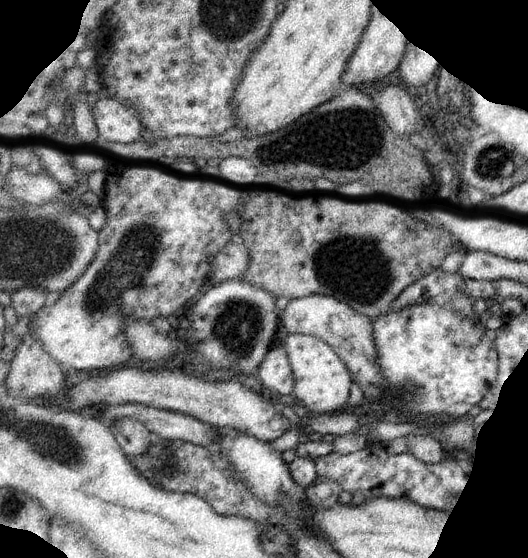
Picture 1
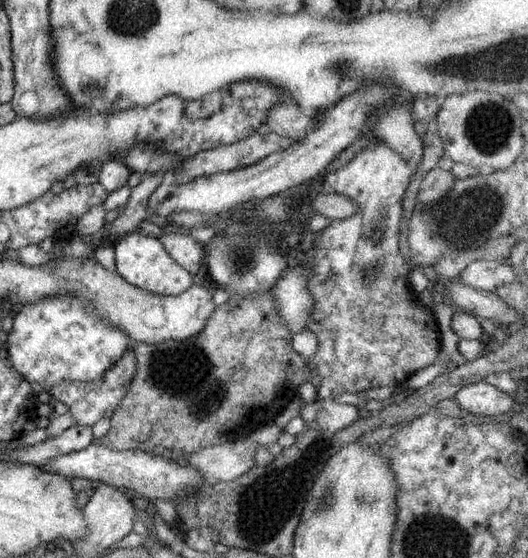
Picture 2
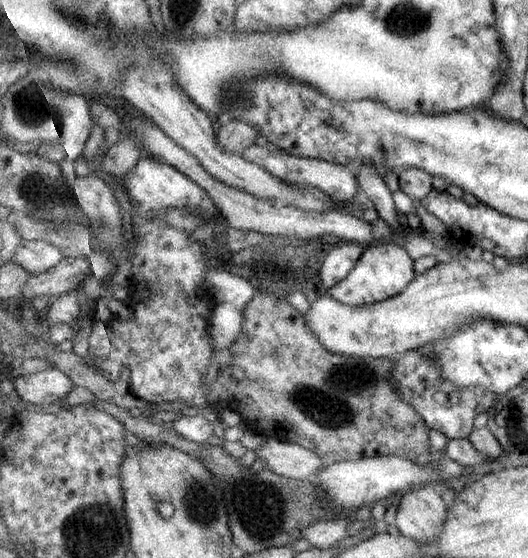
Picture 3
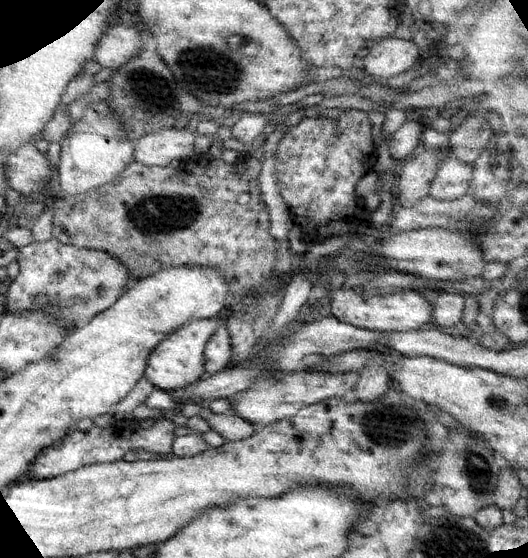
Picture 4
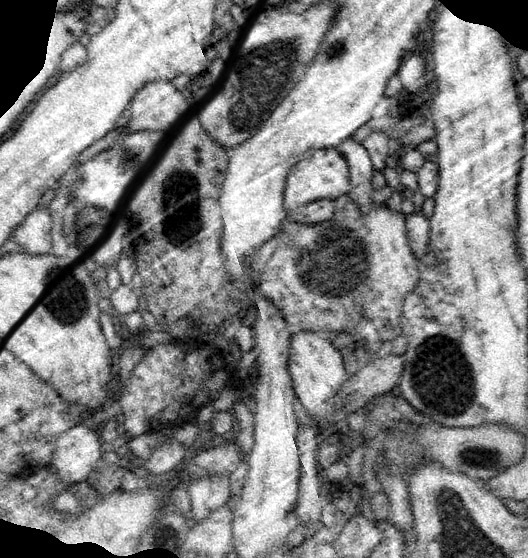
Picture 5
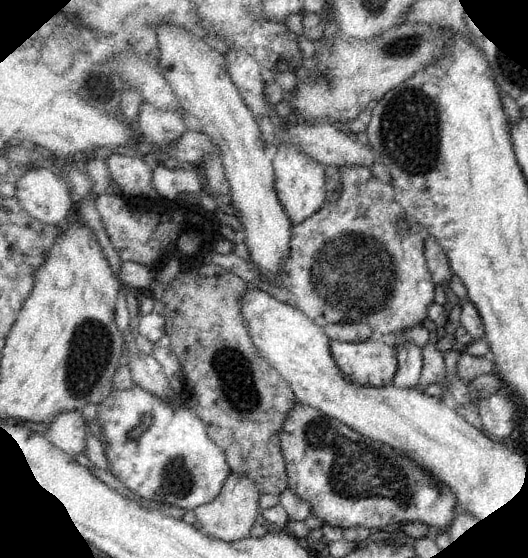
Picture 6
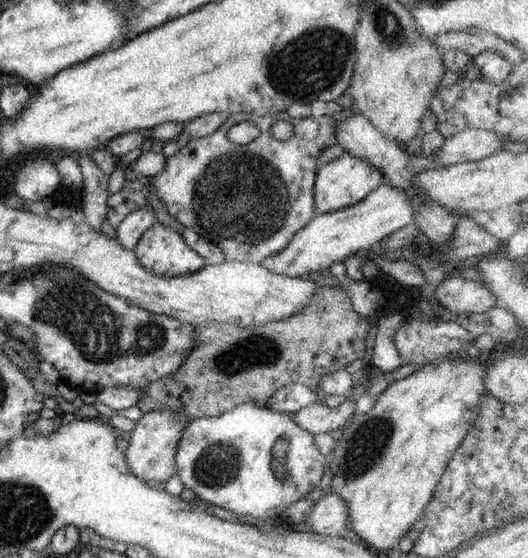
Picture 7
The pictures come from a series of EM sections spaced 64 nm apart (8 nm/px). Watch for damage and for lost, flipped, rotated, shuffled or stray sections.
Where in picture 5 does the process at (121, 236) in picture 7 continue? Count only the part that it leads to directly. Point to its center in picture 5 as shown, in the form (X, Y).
(360, 167)

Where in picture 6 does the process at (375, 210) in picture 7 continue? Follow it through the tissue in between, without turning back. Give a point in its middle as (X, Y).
(194, 72)

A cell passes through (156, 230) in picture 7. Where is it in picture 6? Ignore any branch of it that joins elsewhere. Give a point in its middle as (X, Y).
(371, 362)

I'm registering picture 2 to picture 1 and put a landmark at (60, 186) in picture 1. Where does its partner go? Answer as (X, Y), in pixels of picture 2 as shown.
(470, 288)

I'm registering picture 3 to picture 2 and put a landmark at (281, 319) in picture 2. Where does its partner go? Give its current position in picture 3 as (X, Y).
(246, 335)

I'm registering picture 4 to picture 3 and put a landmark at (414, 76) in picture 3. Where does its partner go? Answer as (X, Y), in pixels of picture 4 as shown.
(247, 528)

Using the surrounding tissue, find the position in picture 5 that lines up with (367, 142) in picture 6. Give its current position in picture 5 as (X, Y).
(395, 380)

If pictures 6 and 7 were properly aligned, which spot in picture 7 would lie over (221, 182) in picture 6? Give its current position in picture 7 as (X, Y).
(401, 236)

